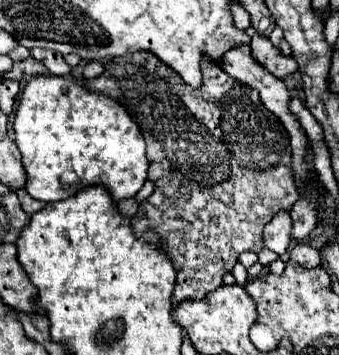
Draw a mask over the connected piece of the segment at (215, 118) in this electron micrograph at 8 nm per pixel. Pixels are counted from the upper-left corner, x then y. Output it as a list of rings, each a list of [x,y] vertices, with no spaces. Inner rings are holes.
[[[147,51],[111,59],[101,77],[87,81],[87,89],[119,101],[145,137],[149,181],[155,183],[155,191],[139,205],[131,225],[137,237],[145,229],[161,235],[177,271],[173,305],[185,299],[203,299],[223,285],[223,275],[233,269],[243,251],[259,253],[263,249],[263,227],[277,211],[289,211],[293,201],[299,199],[291,175],[291,147],[285,127],[261,105],[257,91],[229,77],[209,59],[203,61],[203,87],[199,91],[185,85],[171,67]]]

